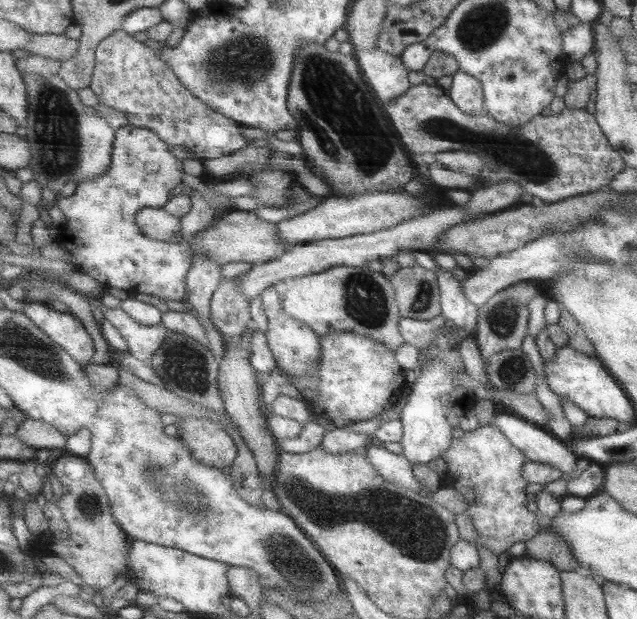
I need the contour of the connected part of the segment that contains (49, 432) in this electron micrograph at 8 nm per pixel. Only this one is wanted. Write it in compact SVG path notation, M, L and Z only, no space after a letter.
M29 417L24 423L18 425L16 433L20 440L37 449L66 447L67 435L55 426Z

